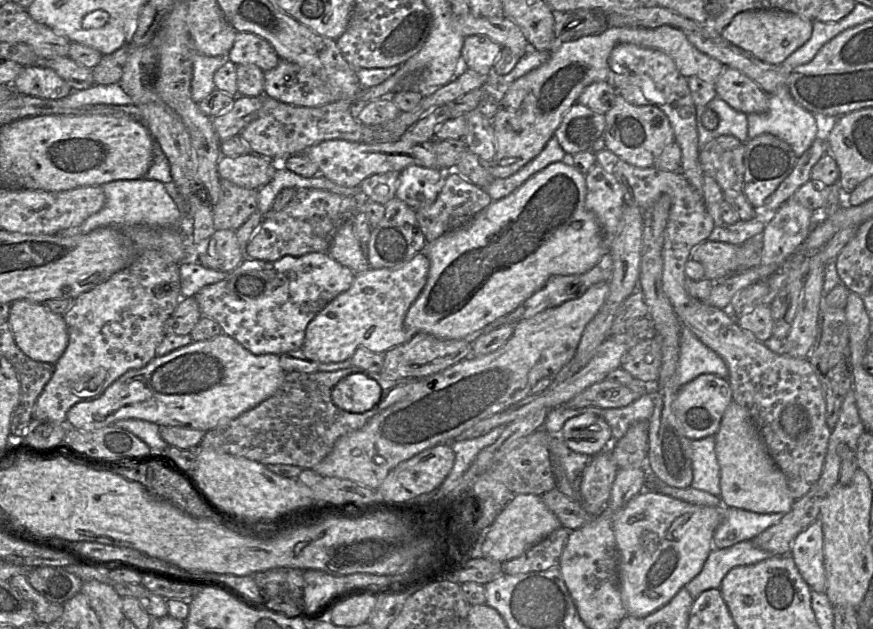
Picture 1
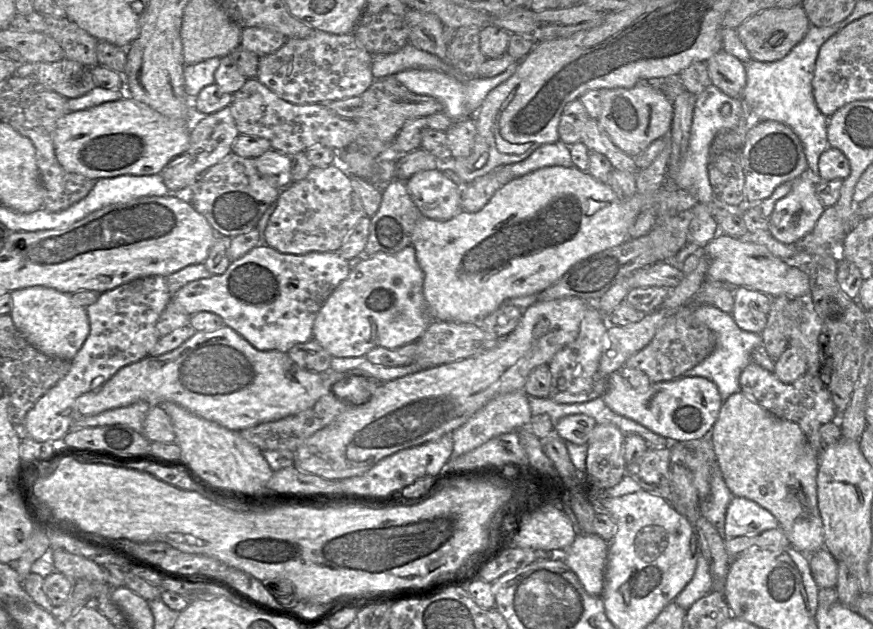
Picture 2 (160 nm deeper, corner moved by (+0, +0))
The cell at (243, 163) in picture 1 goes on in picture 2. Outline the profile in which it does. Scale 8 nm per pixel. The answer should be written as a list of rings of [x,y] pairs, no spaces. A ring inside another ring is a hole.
[[[268,150],[254,158],[259,174],[272,186],[281,189],[292,183],[291,157],[276,150]]]

